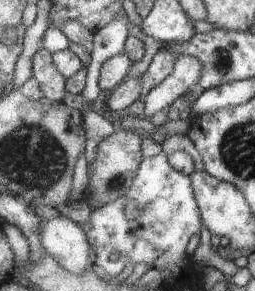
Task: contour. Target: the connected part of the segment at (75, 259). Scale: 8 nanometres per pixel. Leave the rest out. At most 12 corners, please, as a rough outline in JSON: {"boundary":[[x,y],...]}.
{"boundary":[[41,218],[47,254],[71,273],[93,268],[92,245],[79,223]]}

